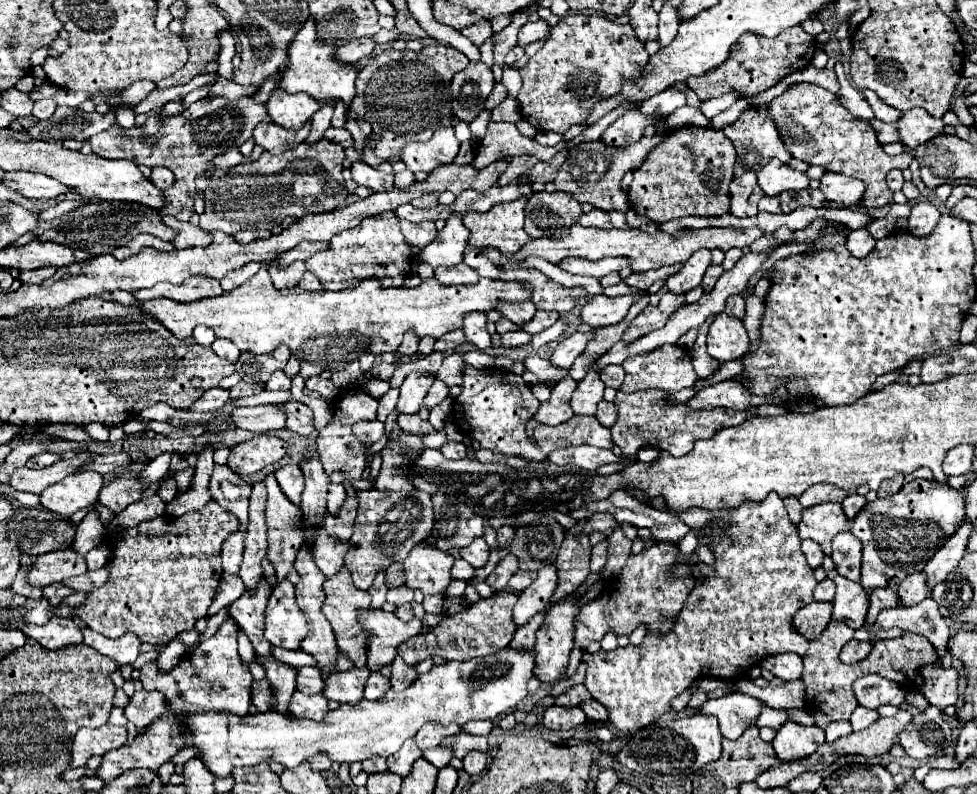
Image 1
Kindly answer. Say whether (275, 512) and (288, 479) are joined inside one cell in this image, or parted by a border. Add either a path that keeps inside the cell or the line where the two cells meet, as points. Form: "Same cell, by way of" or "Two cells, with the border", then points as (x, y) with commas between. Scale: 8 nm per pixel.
Two cells, with the border (275, 474), (276, 480), (280, 488), (282, 488), (282, 492), (288, 497), (288, 500), (299, 505)

